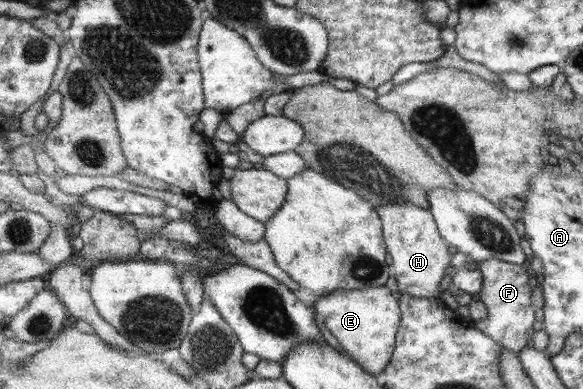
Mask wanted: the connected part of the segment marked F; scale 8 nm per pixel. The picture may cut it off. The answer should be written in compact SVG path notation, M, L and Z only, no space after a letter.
M488 259L480 262L480 265L485 277L485 287L477 297L488 307L488 318L474 323L485 335L518 355L524 347L533 343L532 338L529 338L529 331L536 328L541 317L539 309L533 305L531 275L523 265L502 259Z

